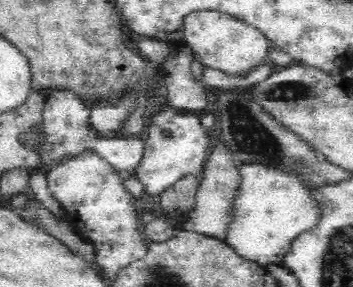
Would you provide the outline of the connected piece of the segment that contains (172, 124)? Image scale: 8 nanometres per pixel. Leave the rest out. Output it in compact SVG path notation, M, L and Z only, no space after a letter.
M167 107L155 114L151 124L146 127L144 135L144 156L141 164L131 172L144 186L144 192L151 196L161 194L166 188L185 176L201 177L207 154L209 154L209 136L207 128L201 124L201 114L180 111L173 107Z

